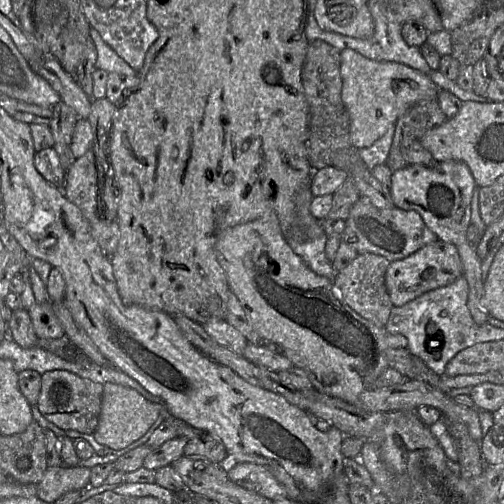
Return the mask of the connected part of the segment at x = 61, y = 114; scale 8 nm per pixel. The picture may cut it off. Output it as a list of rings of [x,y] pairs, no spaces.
[[[62,100],[52,108],[49,128],[54,139],[53,148],[57,152],[62,168],[67,171],[76,159],[70,149],[74,126],[79,119],[73,109]]]

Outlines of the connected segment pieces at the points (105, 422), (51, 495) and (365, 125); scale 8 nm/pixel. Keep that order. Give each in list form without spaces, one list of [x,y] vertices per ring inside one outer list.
[[[115,383],[103,384],[102,408],[99,423],[95,430],[94,437],[98,443],[113,450],[127,447],[139,440],[158,419],[163,411],[163,406],[154,403],[138,391]]]
[[[80,465],[48,467],[37,484],[37,496],[47,503],[54,503],[67,492],[90,486],[90,475],[91,469]]]
[[[352,49],[340,52],[341,99],[349,115],[349,138],[356,149],[370,147],[414,104],[437,99],[439,88],[431,78],[404,64],[374,61]]]

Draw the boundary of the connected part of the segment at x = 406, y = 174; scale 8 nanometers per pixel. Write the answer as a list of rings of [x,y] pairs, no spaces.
[[[462,161],[435,162],[429,166],[407,165],[392,172],[392,185],[389,189],[395,207],[418,212],[438,240],[456,246],[463,265],[463,275],[469,285],[468,308],[474,322],[482,325],[490,317],[481,307],[484,288],[482,260],[478,257],[475,246],[467,239],[467,229],[471,224],[471,201],[475,190],[474,177]]]

